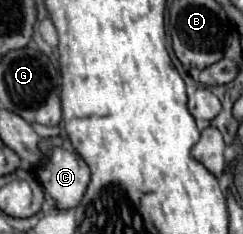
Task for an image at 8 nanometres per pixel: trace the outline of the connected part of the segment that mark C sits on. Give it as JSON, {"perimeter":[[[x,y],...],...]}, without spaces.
{"perimeter":[[[52,148],[48,164],[36,168],[36,178],[42,188],[54,198],[56,208],[70,210],[76,208],[88,188],[90,168],[86,162],[70,148]]]}

